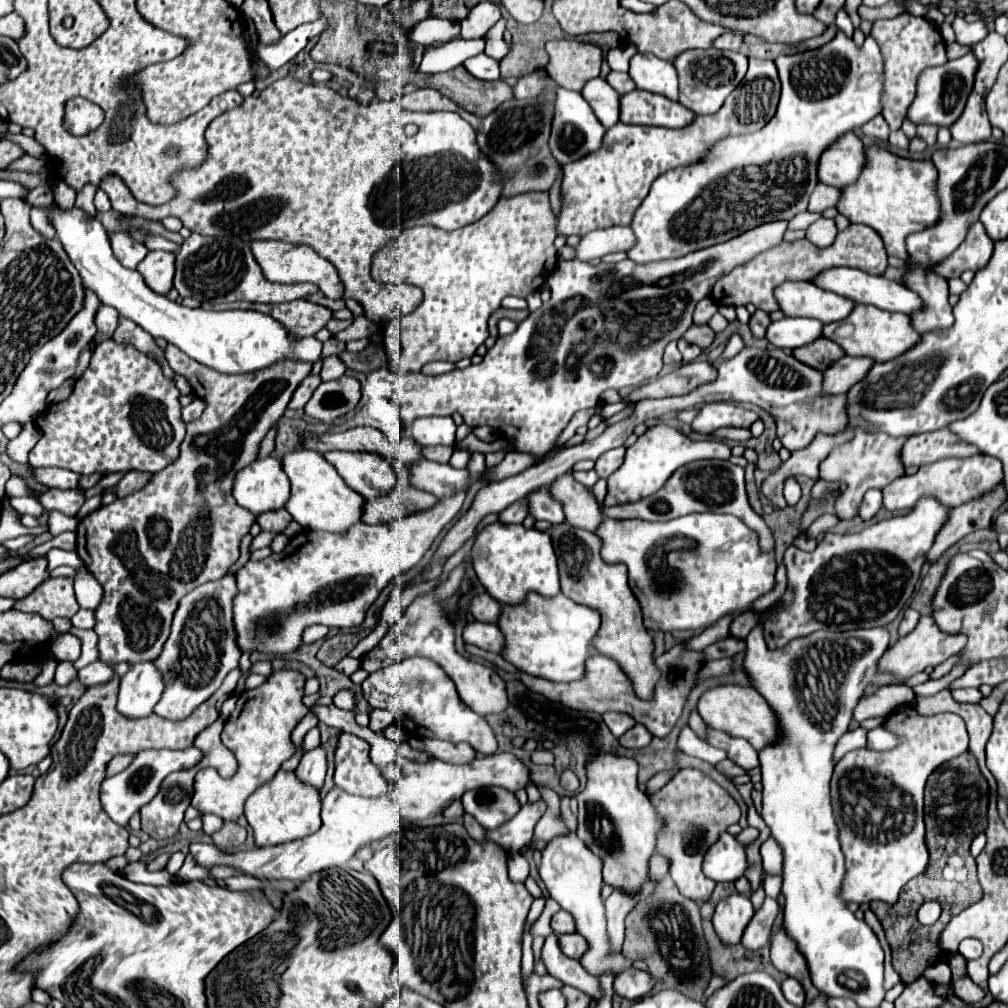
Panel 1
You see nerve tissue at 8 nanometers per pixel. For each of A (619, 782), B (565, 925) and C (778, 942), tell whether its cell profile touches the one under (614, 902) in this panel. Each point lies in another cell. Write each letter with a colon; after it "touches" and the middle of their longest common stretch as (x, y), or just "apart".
A: touches (624, 893)
B: apart
C: apart

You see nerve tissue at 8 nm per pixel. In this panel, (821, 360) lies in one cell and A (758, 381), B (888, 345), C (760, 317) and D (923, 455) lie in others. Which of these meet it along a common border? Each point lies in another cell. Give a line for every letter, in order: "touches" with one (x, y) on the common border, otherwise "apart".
A: touches (805, 364)
B: touches (836, 342)
C: apart
D: apart

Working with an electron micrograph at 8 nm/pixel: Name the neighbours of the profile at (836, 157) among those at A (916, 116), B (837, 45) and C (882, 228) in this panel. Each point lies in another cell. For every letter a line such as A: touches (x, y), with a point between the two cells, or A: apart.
A: apart
B: touches (827, 148)
C: touches (861, 173)

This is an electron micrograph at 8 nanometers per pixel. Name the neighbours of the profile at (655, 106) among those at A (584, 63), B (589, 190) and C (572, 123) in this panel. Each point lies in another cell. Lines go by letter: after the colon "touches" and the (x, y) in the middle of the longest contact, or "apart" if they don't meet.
A: apart
B: touches (657, 125)
C: apart

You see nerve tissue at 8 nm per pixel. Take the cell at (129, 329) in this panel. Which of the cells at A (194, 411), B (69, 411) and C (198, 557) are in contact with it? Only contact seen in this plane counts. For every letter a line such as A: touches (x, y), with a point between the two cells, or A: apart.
A: apart
B: touches (145, 354)
C: touches (169, 363)

